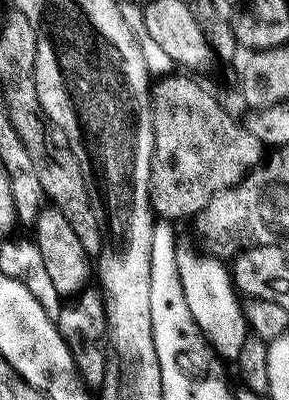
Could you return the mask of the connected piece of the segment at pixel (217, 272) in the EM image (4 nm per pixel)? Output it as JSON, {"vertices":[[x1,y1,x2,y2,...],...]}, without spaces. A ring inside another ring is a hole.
{"vertices":[[189,242,178,244,175,256,173,255,173,264,178,270,190,313,209,344,215,340,235,340,237,336,249,335,247,319,228,267,226,270,219,261,197,255,194,246]]}

